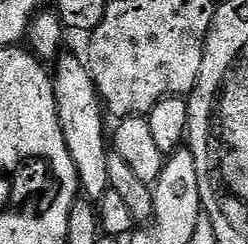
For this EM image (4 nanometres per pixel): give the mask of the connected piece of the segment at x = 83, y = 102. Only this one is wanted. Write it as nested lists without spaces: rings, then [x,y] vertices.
[[[59,55],[52,64],[56,114],[60,118],[60,130],[64,134],[68,154],[72,154],[72,166],[76,166],[81,191],[85,199],[97,202],[101,200],[105,192],[110,191],[108,158],[112,154],[108,149],[107,117],[104,115],[104,105],[98,96],[96,86],[92,82],[92,74],[87,70],[83,57],[66,55]]]

